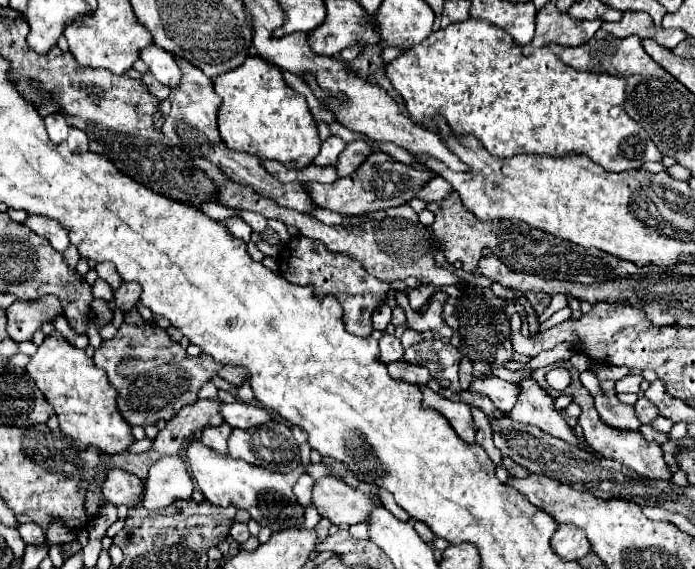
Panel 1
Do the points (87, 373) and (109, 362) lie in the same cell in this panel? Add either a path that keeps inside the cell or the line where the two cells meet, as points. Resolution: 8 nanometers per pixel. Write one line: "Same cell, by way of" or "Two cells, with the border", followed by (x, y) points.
Two cells, with the border (93, 358), (95, 365), (107, 374), (111, 385), (117, 389), (119, 411), (123, 419), (132, 426)

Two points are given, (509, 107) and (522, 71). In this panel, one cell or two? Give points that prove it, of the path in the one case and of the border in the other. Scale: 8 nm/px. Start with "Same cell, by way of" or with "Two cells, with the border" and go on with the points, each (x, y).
Same cell, by way of (514, 87)

